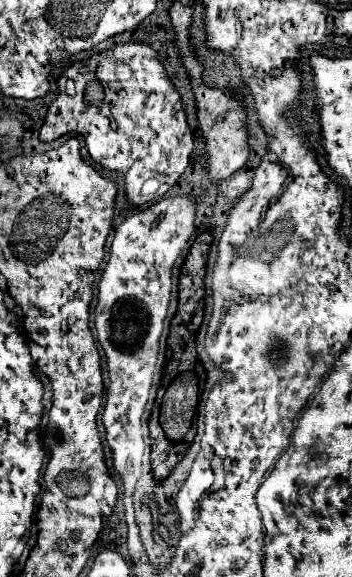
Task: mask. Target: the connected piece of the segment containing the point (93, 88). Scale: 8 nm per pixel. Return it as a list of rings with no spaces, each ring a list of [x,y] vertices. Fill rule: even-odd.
[[[141,42],[119,43],[113,49],[95,54],[94,58],[98,60],[95,73],[86,69],[80,73],[76,67],[70,67],[58,79],[60,95],[46,113],[44,125],[40,129],[40,141],[60,139],[66,133],[82,137],[90,157],[96,163],[122,175],[126,201],[130,205],[140,207],[152,203],[168,193],[168,189],[178,181],[190,163],[192,131],[186,125],[182,101],[176,95],[164,65],[160,63],[159,53],[148,45],[142,45]],[[119,63],[130,66],[132,78],[121,81],[121,91],[114,93],[107,83],[117,79],[115,70]],[[66,81],[74,83],[72,95],[66,91]],[[100,85],[103,89],[100,89]],[[104,91],[103,103],[110,104],[110,115],[116,127],[110,125],[110,117],[100,106],[100,97],[104,97]],[[108,132],[114,132],[114,135],[108,135]]]

